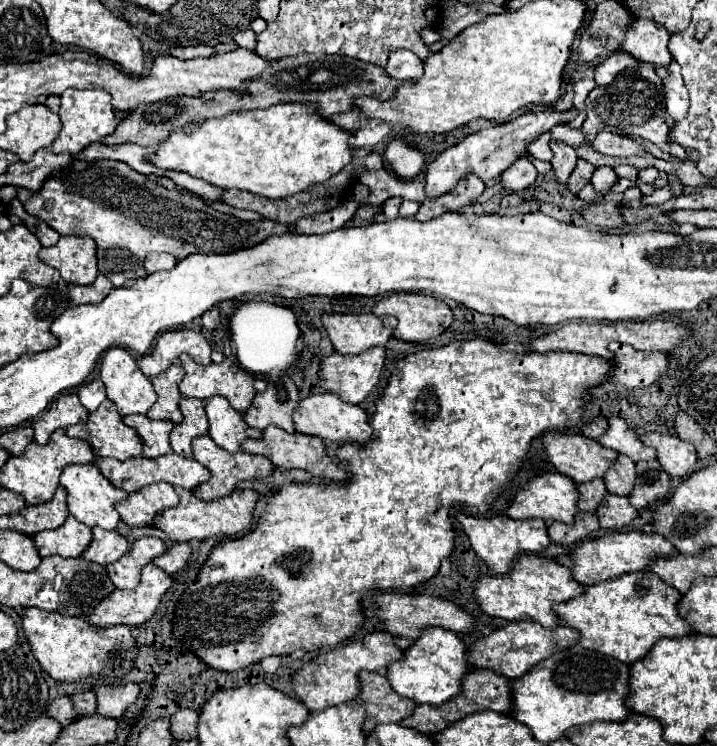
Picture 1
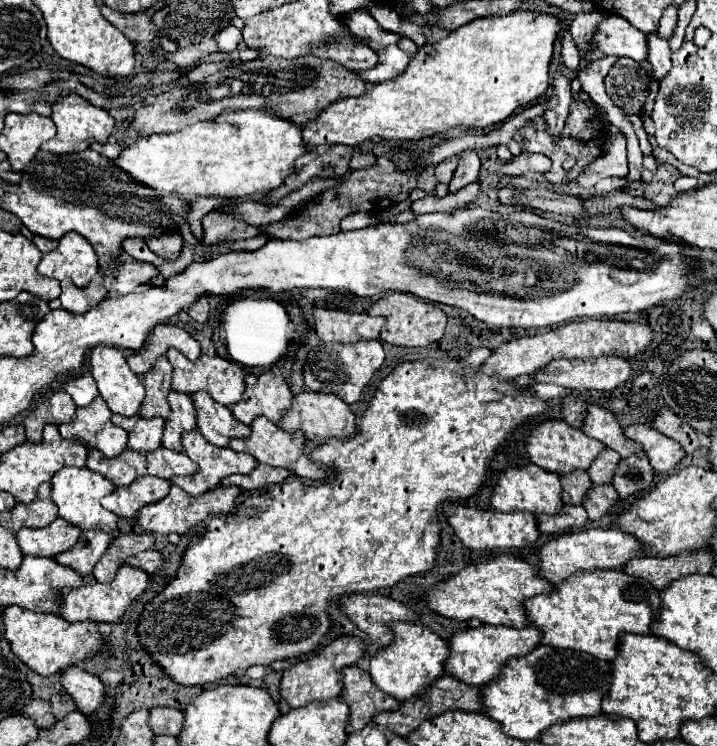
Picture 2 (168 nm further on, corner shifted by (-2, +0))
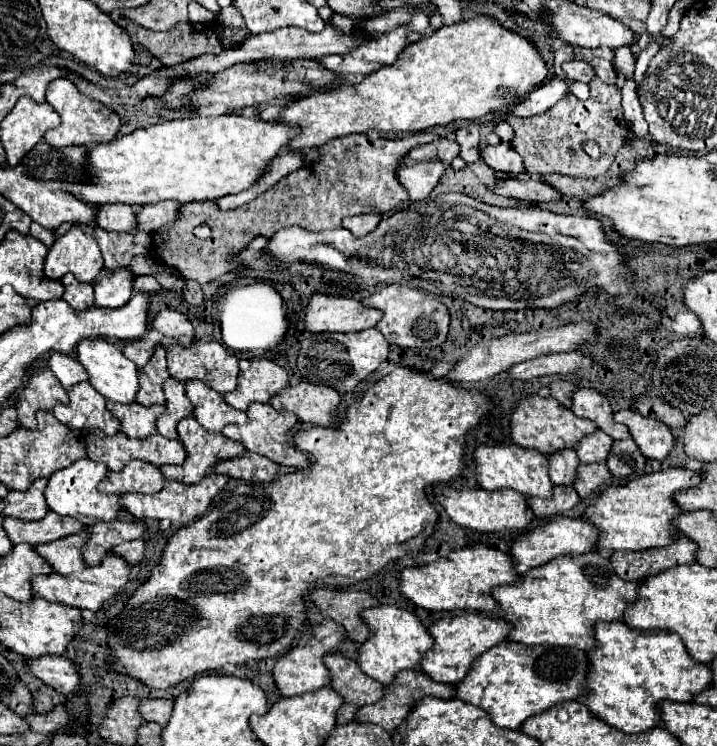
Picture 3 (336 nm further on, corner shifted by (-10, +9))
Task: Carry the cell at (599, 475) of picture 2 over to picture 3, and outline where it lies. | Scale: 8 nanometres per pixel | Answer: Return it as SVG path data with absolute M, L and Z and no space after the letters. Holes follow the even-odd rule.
M596 431L578 443L576 453L582 463L606 463L606 455L610 455L612 445L614 439L610 439L610 435L606 435L604 431Z

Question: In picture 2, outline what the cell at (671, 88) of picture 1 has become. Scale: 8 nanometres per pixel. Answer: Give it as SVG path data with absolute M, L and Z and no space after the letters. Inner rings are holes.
M650 32L650 36L646 36L648 42L648 56L646 62L652 66L652 72L656 76L656 80L660 80L668 70L670 70L670 48L668 48L668 40L662 40L656 32Z

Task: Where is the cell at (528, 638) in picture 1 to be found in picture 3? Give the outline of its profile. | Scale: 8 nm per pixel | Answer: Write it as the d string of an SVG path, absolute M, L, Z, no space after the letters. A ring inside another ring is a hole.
M470 613L470 615L460 615L460 617L444 617L430 627L430 633L436 639L436 645L424 655L424 659L420 663L420 669L436 681L456 685L470 673L472 663L482 653L486 653L492 647L506 641L512 629L514 629L514 625L508 623L506 619L480 617L480 613Z

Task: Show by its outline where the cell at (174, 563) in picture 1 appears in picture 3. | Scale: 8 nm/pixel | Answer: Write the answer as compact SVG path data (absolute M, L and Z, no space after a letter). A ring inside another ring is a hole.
M138 539L138 541L128 541L128 543L122 543L118 547L112 549L114 553L122 555L130 565L140 565L142 559L144 559L144 551L146 551L146 541L144 539Z

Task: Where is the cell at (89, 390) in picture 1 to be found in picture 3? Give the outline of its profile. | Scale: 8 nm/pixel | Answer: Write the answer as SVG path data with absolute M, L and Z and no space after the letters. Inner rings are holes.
M52 353L48 359L48 367L50 371L58 377L58 381L62 383L64 389L70 389L86 379L86 369L72 357L72 355L64 355L64 353Z

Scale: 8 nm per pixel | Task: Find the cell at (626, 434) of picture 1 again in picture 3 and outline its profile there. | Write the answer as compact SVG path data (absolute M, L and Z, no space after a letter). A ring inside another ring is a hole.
M578 389L572 399L574 415L594 421L598 429L608 433L612 439L630 439L628 427L622 427L620 423L614 421L614 411L608 399L604 399L600 393L596 393L594 389Z

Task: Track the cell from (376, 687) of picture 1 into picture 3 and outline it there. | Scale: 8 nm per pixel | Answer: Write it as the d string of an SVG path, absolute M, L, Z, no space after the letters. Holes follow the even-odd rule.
M340 653L324 655L326 667L332 675L332 689L344 699L344 709L338 711L338 723L354 721L358 707L376 703L384 695L384 685L370 679L354 659L348 659Z

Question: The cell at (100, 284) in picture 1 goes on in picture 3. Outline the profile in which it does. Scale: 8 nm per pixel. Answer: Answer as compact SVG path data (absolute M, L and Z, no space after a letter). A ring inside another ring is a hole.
M72 279L64 287L66 287L66 291L64 291L62 299L70 307L84 311L84 309L90 309L94 305L94 287L90 283L80 283L80 281Z

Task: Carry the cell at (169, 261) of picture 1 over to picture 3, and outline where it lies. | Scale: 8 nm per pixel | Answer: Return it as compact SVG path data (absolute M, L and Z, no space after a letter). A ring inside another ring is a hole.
M120 267L108 275L98 277L94 283L94 295L98 307L122 307L132 297L136 275L128 267Z

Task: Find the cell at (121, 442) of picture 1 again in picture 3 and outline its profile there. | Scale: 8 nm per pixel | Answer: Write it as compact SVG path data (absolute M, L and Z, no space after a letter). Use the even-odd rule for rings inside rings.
M88 381L78 383L68 393L70 405L56 405L52 409L54 417L60 423L84 433L92 429L100 429L106 435L120 433L118 419L114 419L114 415L110 415L110 411L106 409L106 399L98 395L98 391L94 391Z

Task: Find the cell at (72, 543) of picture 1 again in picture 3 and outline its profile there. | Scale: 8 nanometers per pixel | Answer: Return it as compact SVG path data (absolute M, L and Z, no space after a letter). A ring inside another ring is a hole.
M52 511L40 521L20 521L14 517L4 519L4 529L14 545L18 543L28 543L28 545L40 545L40 543L50 543L56 539L62 539L66 535L80 533L84 529L78 519L62 517Z

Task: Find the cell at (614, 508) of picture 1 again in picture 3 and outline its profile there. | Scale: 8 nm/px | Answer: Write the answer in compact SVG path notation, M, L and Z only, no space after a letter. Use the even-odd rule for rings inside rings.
M594 463L594 465L580 465L578 475L574 481L574 489L582 499L594 495L598 489L602 489L608 481L612 481L612 475L604 463Z

